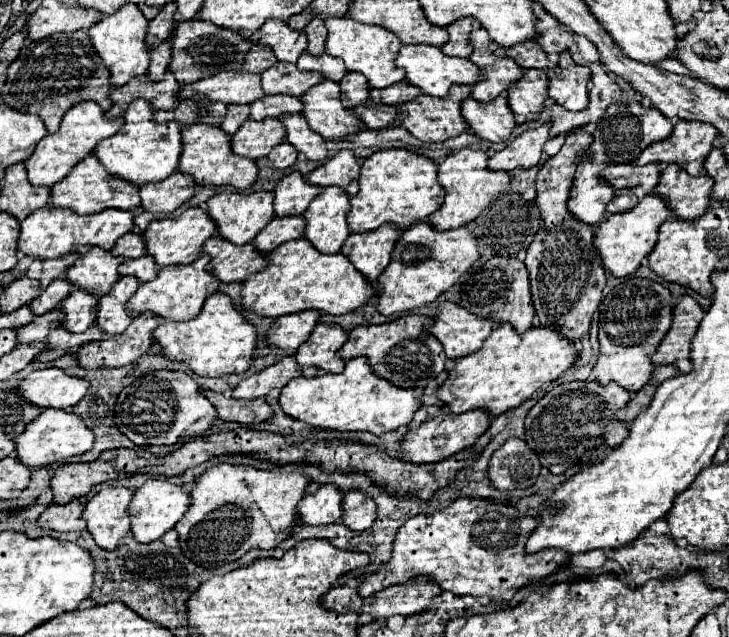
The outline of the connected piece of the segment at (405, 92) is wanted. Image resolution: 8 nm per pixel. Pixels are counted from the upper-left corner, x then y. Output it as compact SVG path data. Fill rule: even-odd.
M403 79L397 85L391 85L385 89L371 89L369 101L371 103L385 103L385 105L399 105L399 103L411 101L419 93L421 93L421 89L417 89L415 85L409 85L409 81Z

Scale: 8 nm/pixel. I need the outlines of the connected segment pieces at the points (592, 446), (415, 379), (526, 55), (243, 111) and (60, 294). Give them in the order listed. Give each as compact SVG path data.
M569 381L569 383L561 383L557 387L553 387L551 391L547 391L537 403L535 407L527 413L525 417L525 443L529 445L529 449L533 449L541 461L543 467L547 467L551 473L565 473L567 469L575 467L575 465L593 465L593 463L601 463L611 451L615 451L621 441L629 435L627 423L619 421L615 417L615 413L625 407L631 399L631 393L627 389L623 389L617 383L609 383L609 385L597 385L597 381Z
M403 317L381 325L359 325L351 329L349 339L339 349L339 355L343 359L365 355L377 375L401 387L427 387L427 383L431 383L445 369L447 361L441 341L431 333L423 333L421 327L407 325Z
M533 39L517 43L517 45L509 47L505 53L509 57L513 57L513 61L517 61L519 67L525 67L525 69L529 69L529 67L537 67L537 69L553 67L553 63L547 59L547 53Z
M227 105L227 115L225 119L221 121L221 129L227 133L227 135L233 135L241 125L243 121L249 117L249 105Z
M57 279L47 289L43 289L41 295L29 303L29 307L33 309L35 315L43 315L47 311L53 311L71 293L71 289L73 289L73 285L67 279Z

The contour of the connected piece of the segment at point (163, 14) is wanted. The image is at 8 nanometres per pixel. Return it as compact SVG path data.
M167 3L165 7L161 7L159 15L149 21L147 39L145 39L145 43L147 43L149 47L153 47L153 45L157 45L157 43L161 43L161 41L165 41L165 39L169 39L169 33L171 33L171 29L173 29L173 25L175 25L175 21L173 21L173 11L175 11L175 3Z

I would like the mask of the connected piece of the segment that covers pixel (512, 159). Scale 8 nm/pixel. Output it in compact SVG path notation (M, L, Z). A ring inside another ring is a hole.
M551 121L543 123L537 129L521 133L505 149L501 149L499 153L493 153L487 167L493 171L513 171L515 167L537 165L543 153L543 143L549 137L549 129L551 129Z

